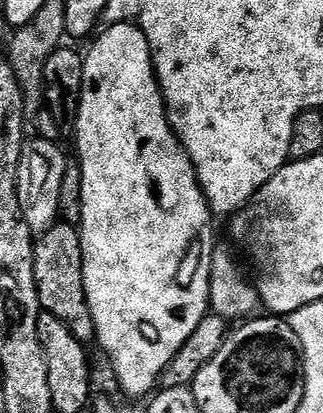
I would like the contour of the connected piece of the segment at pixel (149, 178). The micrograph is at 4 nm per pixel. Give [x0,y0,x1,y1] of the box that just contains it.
[76,21,216,396]

